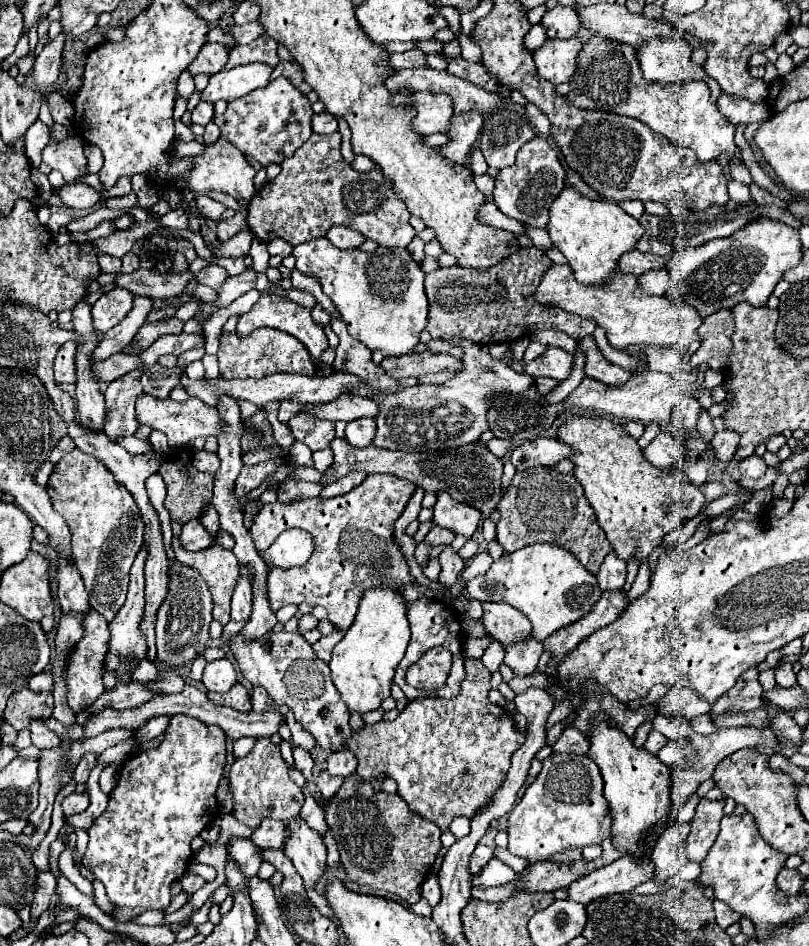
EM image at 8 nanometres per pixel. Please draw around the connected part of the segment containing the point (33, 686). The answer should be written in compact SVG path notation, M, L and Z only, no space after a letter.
M41 671L41 673L33 675L29 679L29 689L37 691L37 693L41 693L41 691L53 693L53 675L51 675L51 671Z

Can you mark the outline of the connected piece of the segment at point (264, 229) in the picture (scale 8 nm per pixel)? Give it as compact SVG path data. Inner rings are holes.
M339 131L331 135L313 133L303 143L303 147L299 147L289 159L283 159L281 173L273 181L267 181L255 193L247 211L249 211L249 217L247 217L249 229L265 243L269 243L271 239L283 237L289 245L295 247L315 237L323 237L333 225L349 225L351 229L359 231L367 239L373 239L385 247L407 247L415 237L415 229L409 223L409 211L405 209L405 203L401 203L401 197L393 191L393 185L389 183L389 179L385 179L381 167L373 167L367 173L355 171L341 155Z

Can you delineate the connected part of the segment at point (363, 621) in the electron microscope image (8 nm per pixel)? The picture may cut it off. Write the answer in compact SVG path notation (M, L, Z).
M373 587L369 589L359 605L353 625L345 631L345 637L335 645L329 669L333 685L343 697L349 713L369 713L381 707L381 701L391 693L391 683L399 661L405 655L409 643L407 607L399 593L393 589Z

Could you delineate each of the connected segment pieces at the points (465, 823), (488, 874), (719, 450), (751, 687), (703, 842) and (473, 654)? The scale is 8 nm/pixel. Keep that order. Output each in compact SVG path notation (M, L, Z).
M461 817L461 819L455 819L455 821L451 823L451 833L455 835L455 839L461 839L461 837L465 837L465 835L469 833L469 819L465 819L465 817Z
M491 859L483 869L481 875L473 875L473 887L495 887L515 879L515 871L501 863L499 859Z
M727 429L727 431L721 431L713 437L711 447L715 451L715 459L719 459L722 464L725 464L724 469L733 459L737 445L739 445L739 433L735 433L735 431Z
M757 669L743 673L737 679L735 687L715 701L709 717L721 715L725 711L755 711L761 705L761 685L757 681L757 675Z
M701 797L695 809L695 817L691 821L691 833L687 835L687 857L691 861L701 863L709 847L715 843L715 837L719 833L719 821L723 817L723 805L723 799L709 801L707 797Z
M468 637L463 644L463 653L465 657L481 659L484 651L494 641L493 637L472 638Z

